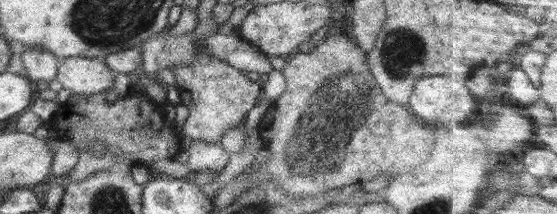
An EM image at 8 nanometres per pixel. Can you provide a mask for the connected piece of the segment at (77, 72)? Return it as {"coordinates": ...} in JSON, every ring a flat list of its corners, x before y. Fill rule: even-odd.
{"coordinates":[[66,57,58,61,56,80,74,94,98,94,114,86,112,70,96,58]]}

